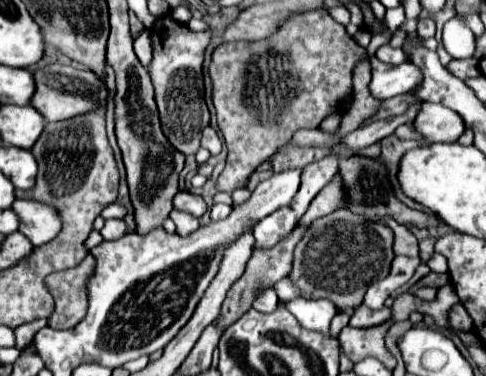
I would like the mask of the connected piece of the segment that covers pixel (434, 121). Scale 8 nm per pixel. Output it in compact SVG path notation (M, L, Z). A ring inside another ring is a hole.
M424 101L414 121L416 131L426 141L452 143L464 133L464 121L448 107L440 103Z

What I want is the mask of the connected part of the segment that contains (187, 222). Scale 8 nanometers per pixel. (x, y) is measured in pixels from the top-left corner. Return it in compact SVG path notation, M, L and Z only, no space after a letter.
M174 209L172 213L170 213L170 219L176 223L176 231L180 233L180 235L190 235L194 229L198 229L198 219L194 219L190 213L186 213L186 211L178 211L178 209Z

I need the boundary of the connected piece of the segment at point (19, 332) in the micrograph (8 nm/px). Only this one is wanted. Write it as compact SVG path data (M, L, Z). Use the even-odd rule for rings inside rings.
M34 321L16 327L16 329L14 329L14 335L16 335L16 349L22 351L26 345L30 345L32 339L34 339L34 335L36 335L36 331L38 331L38 323L34 323Z

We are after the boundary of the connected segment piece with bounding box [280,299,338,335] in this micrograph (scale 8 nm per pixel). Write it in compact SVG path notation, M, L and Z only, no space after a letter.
M290 299L290 301L280 301L284 307L300 321L300 325L306 325L306 329L320 331L324 335L328 333L332 317L338 313L336 305L332 301L310 301L310 299Z

